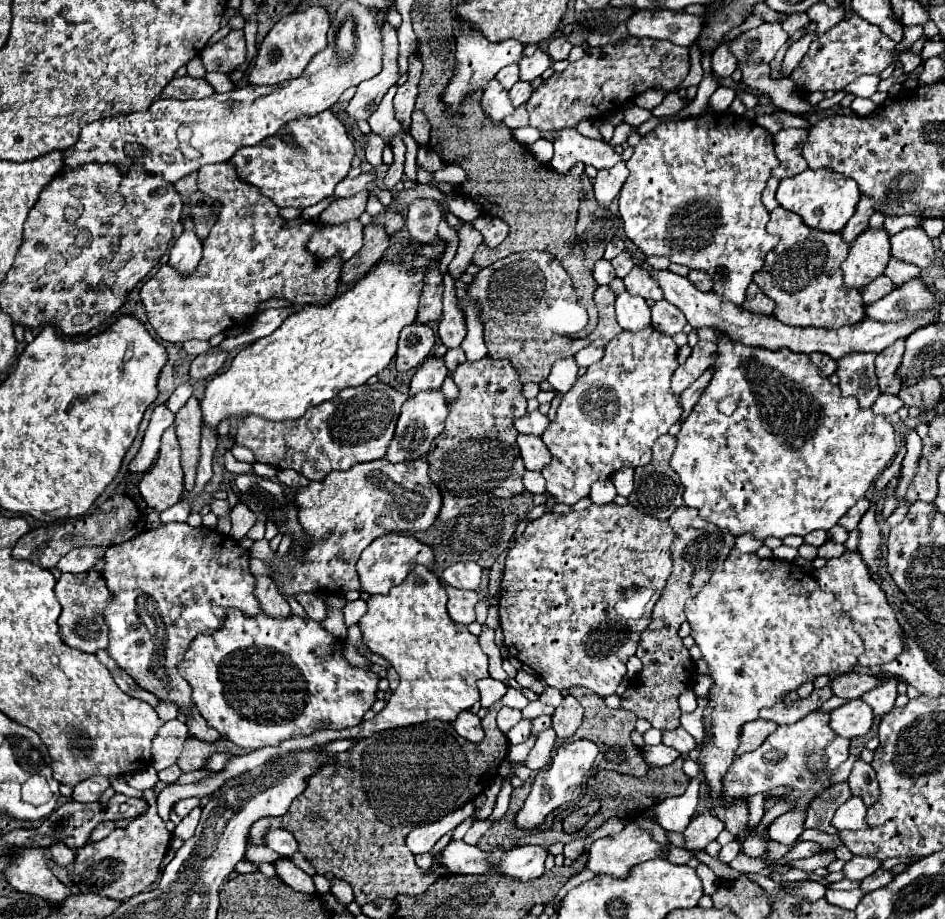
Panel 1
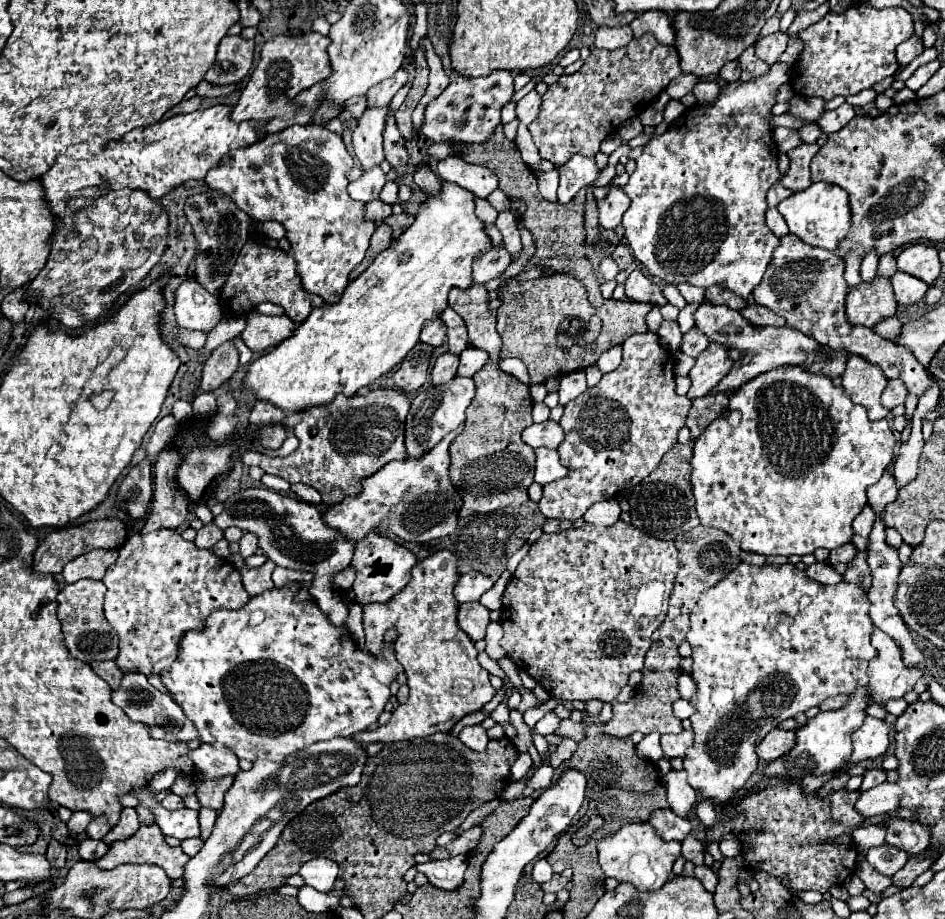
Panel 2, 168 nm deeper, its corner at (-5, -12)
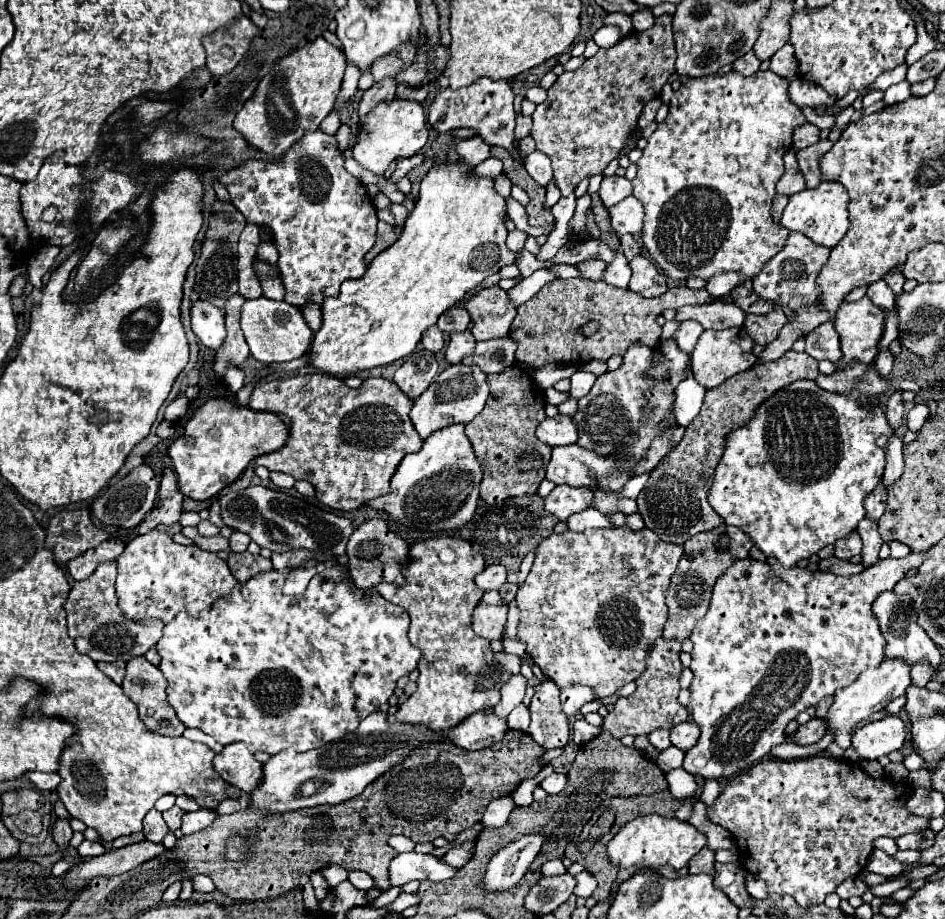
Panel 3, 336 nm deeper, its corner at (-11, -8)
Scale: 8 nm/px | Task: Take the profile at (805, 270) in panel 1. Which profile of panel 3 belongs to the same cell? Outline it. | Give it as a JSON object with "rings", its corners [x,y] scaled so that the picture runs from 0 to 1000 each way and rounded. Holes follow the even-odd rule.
{"rings":[[[835,254],[835,260],[833,260],[831,269],[826,271],[826,275],[822,275],[814,286],[810,286],[805,297],[797,304],[799,319],[805,325],[820,330],[820,334],[833,332],[839,338],[846,334],[852,334],[852,332],[862,332],[867,328],[865,299],[867,299],[869,291],[875,286],[877,273],[879,271],[860,264],[856,258],[852,258],[848,254]]]}

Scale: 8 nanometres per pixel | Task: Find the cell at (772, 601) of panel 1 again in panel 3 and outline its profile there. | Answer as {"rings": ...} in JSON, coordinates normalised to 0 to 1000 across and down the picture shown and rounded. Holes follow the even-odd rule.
{"rings":[[[962,602],[960,606],[956,608],[932,608],[928,610],[924,617],[915,619],[913,624],[909,626],[901,626],[901,628],[890,628],[890,626],[881,626],[877,621],[856,621],[852,617],[835,617],[833,621],[829,624],[822,624],[820,617],[816,613],[807,613],[807,610],[801,610],[797,606],[790,606],[790,608],[782,608],[780,613],[776,613],[771,617],[771,621],[767,621],[757,639],[754,639],[754,650],[752,650],[752,658],[750,658],[750,665],[746,667],[744,674],[740,674],[735,678],[735,684],[731,689],[731,697],[733,697],[733,708],[731,708],[731,730],[733,730],[733,741],[731,741],[731,780],[733,785],[742,791],[742,802],[738,806],[735,813],[731,813],[727,819],[725,819],[725,830],[723,830],[723,837],[729,839],[731,843],[742,843],[744,848],[774,848],[778,843],[782,843],[784,839],[790,839],[795,835],[799,835],[814,817],[816,813],[824,811],[831,806],[831,791],[837,782],[843,780],[843,776],[852,774],[854,769],[860,769],[865,767],[871,758],[875,756],[881,756],[886,750],[892,750],[896,745],[901,745],[915,728],[920,726],[930,726],[932,719],[934,719],[934,708],[937,708],[937,693],[934,689],[930,687],[930,680],[928,680],[928,674],[922,665],[922,658],[924,654],[934,645],[934,643],[943,643],[949,632],[953,632],[958,628],[958,624],[962,619],[970,619],[975,613],[979,610],[979,602],[975,604],[968,604],[968,602]]]}

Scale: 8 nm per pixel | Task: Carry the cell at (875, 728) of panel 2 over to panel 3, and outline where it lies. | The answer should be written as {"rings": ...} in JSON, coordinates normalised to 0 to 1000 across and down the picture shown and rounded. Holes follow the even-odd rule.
{"rings":[[[947,778],[915,787],[903,798],[903,815],[907,817],[909,826],[930,826],[941,822],[943,817],[953,815],[956,806],[958,787]]]}

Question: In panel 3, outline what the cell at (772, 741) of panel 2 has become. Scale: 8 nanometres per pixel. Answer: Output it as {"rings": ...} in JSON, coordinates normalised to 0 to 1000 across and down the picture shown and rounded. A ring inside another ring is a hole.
{"rings":[[[858,782],[856,787],[846,789],[846,793],[839,800],[833,800],[833,806],[843,811],[858,811],[865,808],[871,800],[873,800],[873,789],[869,787],[869,782]]]}

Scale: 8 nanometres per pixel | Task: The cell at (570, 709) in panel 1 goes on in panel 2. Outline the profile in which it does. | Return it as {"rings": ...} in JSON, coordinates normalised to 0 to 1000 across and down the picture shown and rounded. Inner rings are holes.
{"rings":[[[596,804],[596,808],[583,819],[583,835],[589,837],[596,828],[600,828],[608,819],[608,815],[611,815],[611,811],[604,804]]]}

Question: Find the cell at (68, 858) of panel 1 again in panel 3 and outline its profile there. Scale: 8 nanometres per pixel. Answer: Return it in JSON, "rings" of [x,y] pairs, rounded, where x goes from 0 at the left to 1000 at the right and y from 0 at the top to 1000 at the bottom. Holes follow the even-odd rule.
{"rings":[[[62,891],[58,898],[56,898],[56,913],[62,922],[71,922],[73,915],[77,911],[77,902],[73,900],[73,893],[71,891]]]}

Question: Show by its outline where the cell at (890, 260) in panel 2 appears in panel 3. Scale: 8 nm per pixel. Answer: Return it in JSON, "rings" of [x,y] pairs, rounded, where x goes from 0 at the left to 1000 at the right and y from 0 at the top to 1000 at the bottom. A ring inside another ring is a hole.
{"rings":[[[943,295],[941,299],[937,299],[937,308],[945,314],[947,321],[951,321],[956,317],[956,308],[958,308],[958,301],[953,295]]]}

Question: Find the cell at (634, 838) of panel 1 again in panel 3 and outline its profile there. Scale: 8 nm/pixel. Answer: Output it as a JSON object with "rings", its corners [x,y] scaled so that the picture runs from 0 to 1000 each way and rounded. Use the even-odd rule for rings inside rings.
{"rings":[[[687,887],[687,889],[674,889],[668,891],[657,900],[657,904],[644,915],[642,919],[642,933],[649,941],[657,946],[699,946],[699,943],[712,943],[719,948],[729,939],[729,935],[744,924],[746,909],[742,909],[733,898],[723,896],[719,891],[706,891],[699,887]]]}

